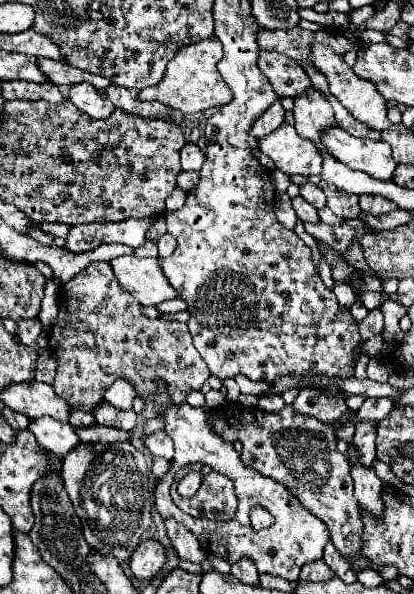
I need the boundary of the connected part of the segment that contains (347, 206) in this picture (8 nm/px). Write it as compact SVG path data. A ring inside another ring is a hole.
M319 181L319 187L325 191L327 195L327 207L339 215L339 217L345 217L345 219L355 219L359 217L361 209L359 209L359 197L357 195L347 195L347 193L341 193L337 189L333 189L329 183L325 181Z

